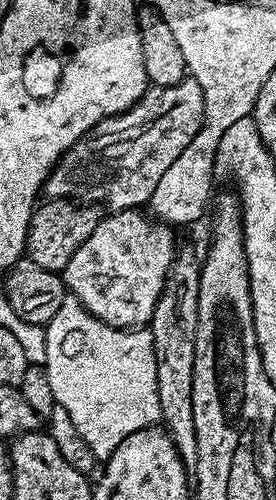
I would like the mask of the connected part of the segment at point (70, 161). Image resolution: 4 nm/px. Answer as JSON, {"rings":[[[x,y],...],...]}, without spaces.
{"rings":[[[189,75],[172,87],[155,85],[147,88],[129,116],[131,121],[119,129],[114,123],[103,123],[72,143],[47,175],[45,196],[93,203],[110,211],[145,206],[164,171],[196,139],[196,131],[200,131],[204,119],[204,91]]]}

